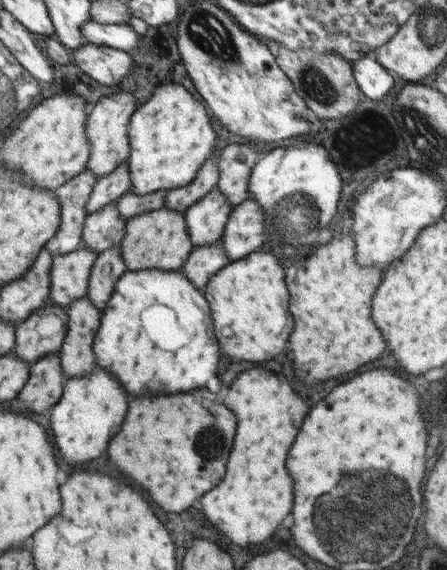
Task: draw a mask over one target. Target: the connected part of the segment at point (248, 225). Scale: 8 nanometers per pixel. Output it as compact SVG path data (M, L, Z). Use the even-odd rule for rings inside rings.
M254 199L243 200L234 207L221 240L229 262L264 248L268 242L265 214Z

